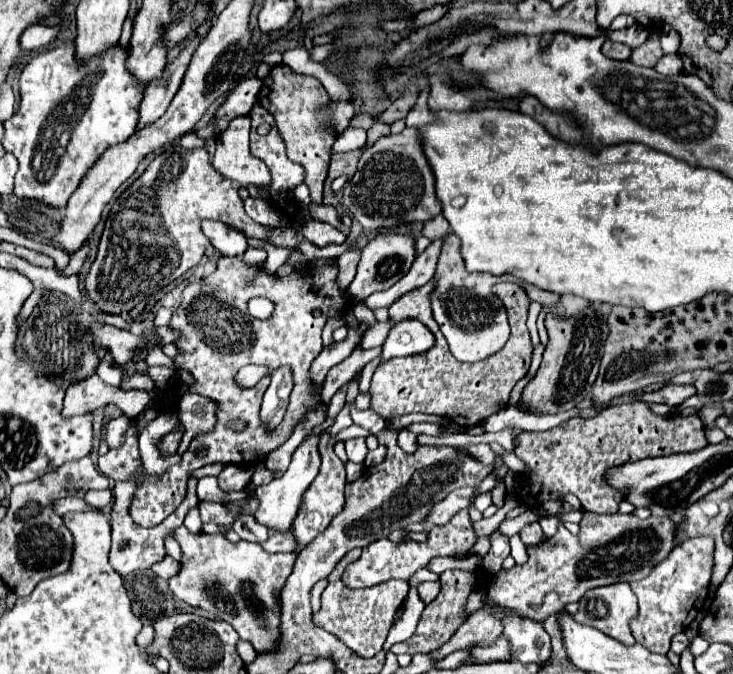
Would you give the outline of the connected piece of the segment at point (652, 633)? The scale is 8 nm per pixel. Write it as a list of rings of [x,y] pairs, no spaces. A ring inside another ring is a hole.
[[[688,538],[672,550],[672,554],[652,570],[652,574],[640,582],[632,582],[630,588],[638,596],[638,618],[632,622],[634,638],[656,654],[668,654],[670,640],[678,632],[684,632],[702,608],[710,576],[712,576],[712,552],[714,540]]]

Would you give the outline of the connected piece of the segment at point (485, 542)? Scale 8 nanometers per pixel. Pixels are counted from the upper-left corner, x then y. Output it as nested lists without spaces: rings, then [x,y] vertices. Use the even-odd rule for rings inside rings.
[[[488,535],[488,536],[479,538],[474,544],[473,548],[468,553],[459,554],[453,557],[454,558],[466,558],[466,556],[470,556],[472,554],[480,554],[480,556],[482,556],[483,558],[487,554],[488,550],[490,549],[489,537],[490,536]]]

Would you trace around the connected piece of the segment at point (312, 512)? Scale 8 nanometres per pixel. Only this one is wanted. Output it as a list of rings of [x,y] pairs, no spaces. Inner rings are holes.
[[[352,424],[346,430],[342,430],[336,438],[332,438],[328,432],[322,434],[320,438],[320,456],[322,456],[322,466],[320,466],[320,474],[316,476],[316,480],[310,484],[310,488],[306,490],[304,494],[304,500],[300,504],[300,510],[298,510],[298,516],[294,518],[294,534],[298,538],[298,548],[296,552],[300,552],[308,542],[312,542],[318,534],[322,534],[328,524],[332,522],[332,518],[336,514],[342,512],[344,508],[344,490],[343,490],[343,477],[346,477],[345,466],[343,462],[334,454],[334,444],[338,440],[348,440],[351,438],[363,437],[366,438],[370,433],[364,430],[362,427]]]

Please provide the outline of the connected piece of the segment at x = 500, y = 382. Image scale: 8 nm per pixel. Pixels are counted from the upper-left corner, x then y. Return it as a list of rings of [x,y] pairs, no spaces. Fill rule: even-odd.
[[[432,282],[424,284],[422,288],[416,288],[402,298],[398,298],[388,314],[392,322],[402,322],[416,318],[424,326],[428,326],[434,336],[436,344],[432,350],[416,356],[406,356],[406,358],[392,358],[376,368],[376,374],[372,378],[370,386],[370,408],[380,414],[384,420],[390,420],[394,416],[410,414],[410,412],[424,412],[424,414],[440,414],[446,418],[452,418],[460,426],[476,426],[484,422],[488,416],[496,414],[498,410],[508,406],[508,396],[518,380],[522,380],[530,368],[530,356],[532,356],[532,344],[530,344],[530,334],[526,328],[526,316],[528,316],[528,306],[530,298],[526,296],[524,288],[512,282],[502,282],[496,284],[496,294],[500,294],[506,310],[508,310],[508,320],[512,326],[512,336],[506,342],[502,350],[496,354],[476,362],[476,364],[464,364],[458,362],[448,344],[444,334],[440,332],[436,320],[432,318],[428,294],[432,292]],[[382,376],[386,378],[388,384],[382,384]]]

